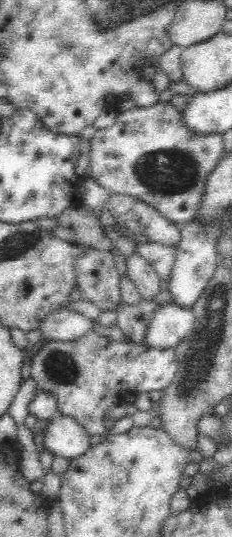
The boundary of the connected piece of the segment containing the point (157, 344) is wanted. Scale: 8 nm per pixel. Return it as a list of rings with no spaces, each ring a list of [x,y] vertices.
[[[166,302],[152,312],[141,346],[146,348],[175,348],[194,327],[194,314],[190,309]]]

